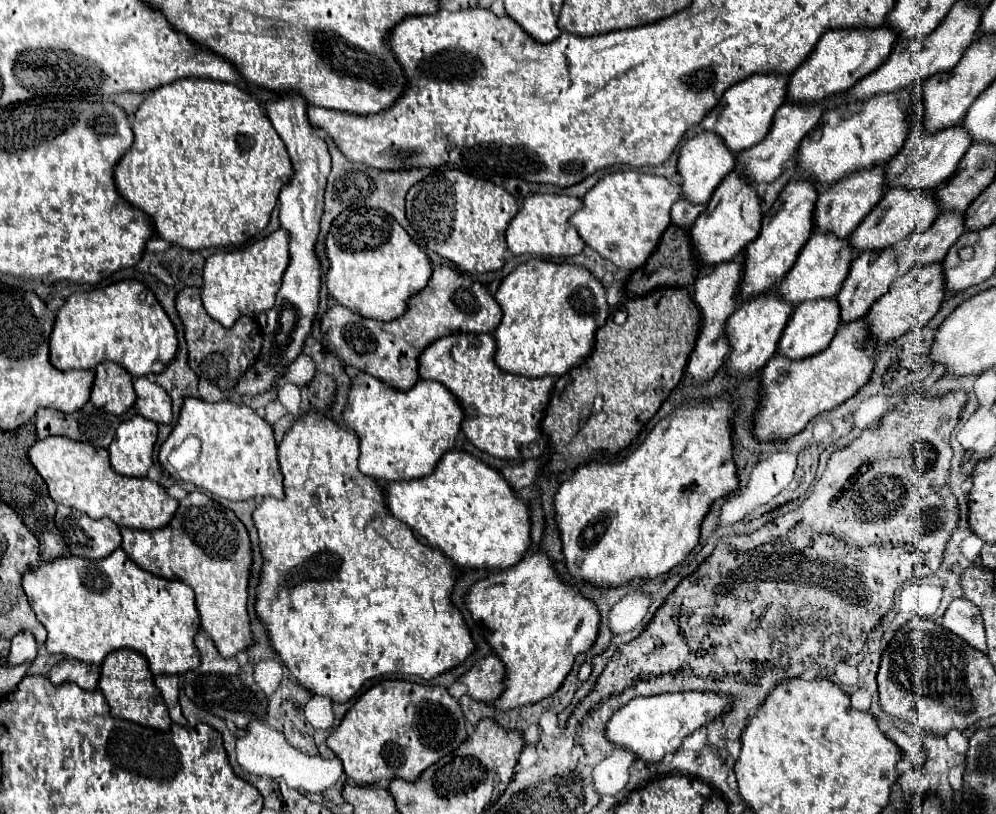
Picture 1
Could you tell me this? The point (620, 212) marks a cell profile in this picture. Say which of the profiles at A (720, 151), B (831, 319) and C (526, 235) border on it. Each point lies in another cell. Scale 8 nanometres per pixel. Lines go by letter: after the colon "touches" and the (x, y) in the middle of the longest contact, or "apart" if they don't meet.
A: touches (680, 192)
B: apart
C: touches (573, 226)

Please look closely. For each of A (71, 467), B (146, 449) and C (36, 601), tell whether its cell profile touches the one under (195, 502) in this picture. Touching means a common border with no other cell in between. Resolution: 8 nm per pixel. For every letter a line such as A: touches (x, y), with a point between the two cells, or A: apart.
A: touches (152, 529)
B: apart
C: touches (166, 579)

